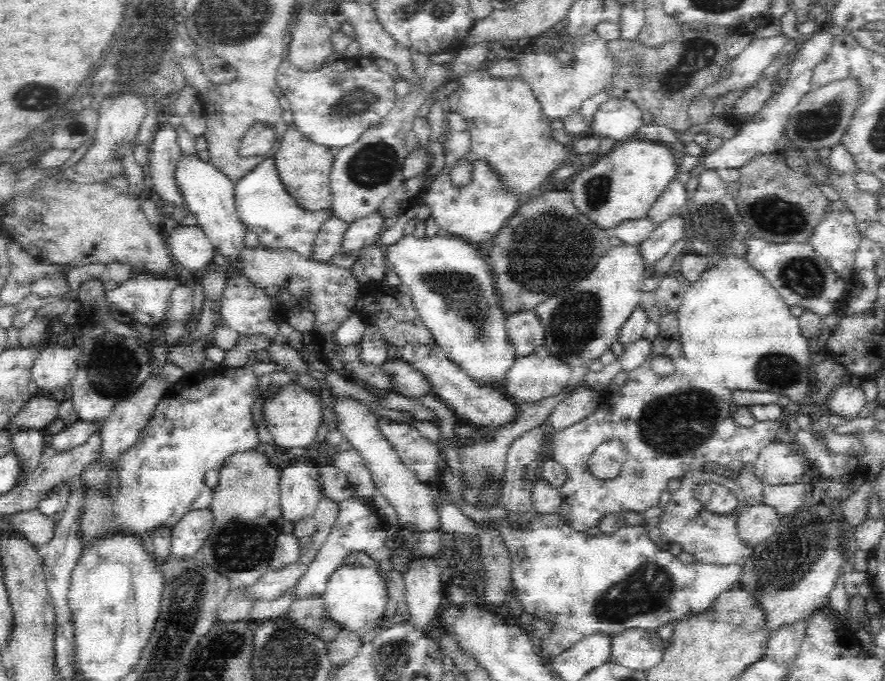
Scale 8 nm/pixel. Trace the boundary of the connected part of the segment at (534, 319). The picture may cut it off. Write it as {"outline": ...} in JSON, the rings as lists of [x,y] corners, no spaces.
{"outline":[[[534,311],[506,316],[506,337],[514,356],[530,356],[544,344],[544,327]]]}

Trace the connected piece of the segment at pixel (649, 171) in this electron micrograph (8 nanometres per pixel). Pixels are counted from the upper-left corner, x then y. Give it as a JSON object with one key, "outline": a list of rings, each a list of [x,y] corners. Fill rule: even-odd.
{"outline":[[[630,140],[615,146],[566,184],[580,214],[602,228],[606,235],[628,220],[646,217],[656,199],[677,176],[678,156],[660,143]]]}

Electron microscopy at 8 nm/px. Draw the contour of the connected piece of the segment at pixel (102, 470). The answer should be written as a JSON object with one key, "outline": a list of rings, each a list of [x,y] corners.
{"outline":[[[206,364],[202,370],[186,373],[181,380],[170,385],[170,388],[166,390],[164,398],[162,398],[162,401],[156,406],[153,416],[147,422],[138,440],[134,443],[134,446],[132,446],[126,454],[122,454],[122,456],[118,458],[118,462],[116,462],[114,468],[111,468],[111,466],[107,468],[107,464],[103,464],[103,462],[99,462],[99,460],[96,459],[95,462],[90,463],[88,468],[81,473],[81,482],[86,483],[86,487],[88,487],[88,496],[86,496],[86,500],[84,500],[84,510],[82,510],[82,520],[80,520],[83,547],[88,548],[92,539],[100,535],[105,537],[106,533],[119,531],[122,527],[124,527],[126,531],[136,533],[140,538],[150,536],[156,527],[168,525],[172,528],[183,517],[183,514],[188,511],[194,509],[208,509],[213,491],[204,484],[204,475],[206,472],[208,470],[218,470],[223,460],[226,460],[227,456],[230,456],[232,453],[260,448],[258,443],[258,428],[256,424],[254,424],[254,414],[252,414],[252,408],[254,408],[254,404],[256,404],[260,392],[262,392],[262,390],[260,390],[258,376],[254,374],[253,367],[248,365],[230,369],[225,367],[212,367]]]}

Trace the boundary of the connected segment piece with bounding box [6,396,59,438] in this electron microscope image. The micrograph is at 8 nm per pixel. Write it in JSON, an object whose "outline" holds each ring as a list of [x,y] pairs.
{"outline":[[[34,396],[32,399],[7,422],[6,431],[10,435],[18,430],[42,429],[53,423],[58,417],[58,403],[52,398]]]}

